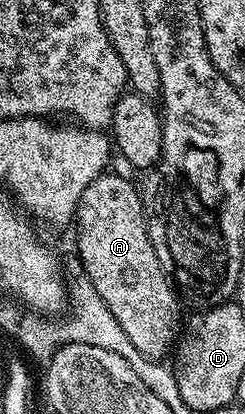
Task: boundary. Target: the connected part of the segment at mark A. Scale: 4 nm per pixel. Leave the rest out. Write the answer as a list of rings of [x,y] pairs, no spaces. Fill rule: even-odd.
[[[111,170],[96,177],[84,190],[72,224],[78,227],[76,255],[82,260],[83,268],[100,298],[107,304],[124,333],[128,334],[129,341],[151,361],[161,361],[164,358],[162,356],[169,357],[180,335],[179,293],[162,267],[160,258],[156,258],[156,250],[150,241],[150,230],[146,226],[146,213],[142,211],[139,185],[133,180],[118,177]]]

